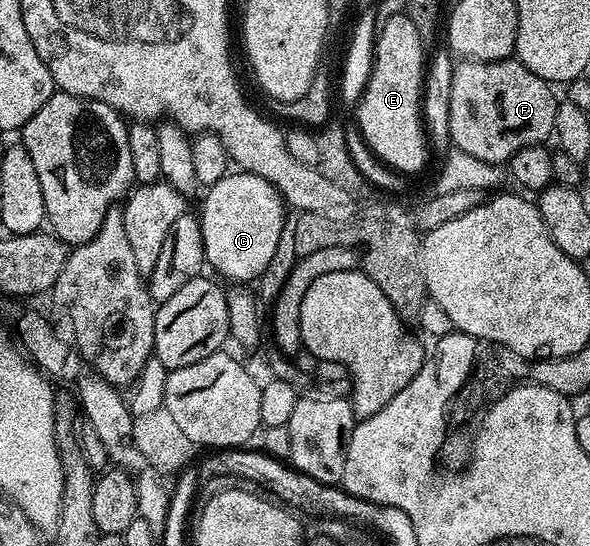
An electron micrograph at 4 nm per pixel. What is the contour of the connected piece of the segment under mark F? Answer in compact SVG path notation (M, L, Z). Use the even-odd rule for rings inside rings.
M514 57L503 58L500 62L473 62L463 60L454 67L452 72L452 95L449 98L449 132L451 133L451 146L461 152L469 152L469 156L477 156L477 160L485 160L496 164L510 163L511 157L517 152L521 152L521 148L529 148L530 146L542 146L548 140L547 137L551 133L556 133L557 119L561 114L561 106L557 101L555 103L555 94L552 83L541 80L541 76L537 76L533 72L529 72L529 68L525 68Z

